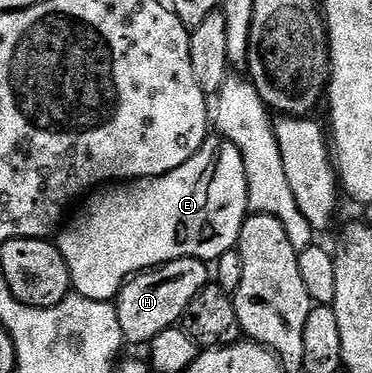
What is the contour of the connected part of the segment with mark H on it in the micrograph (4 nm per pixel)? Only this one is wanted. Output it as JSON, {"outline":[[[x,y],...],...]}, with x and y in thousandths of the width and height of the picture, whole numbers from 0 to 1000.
{"outline":[[[497,689],[398,721],[352,743],[315,791],[312,815],[323,845],[323,887],[341,917],[401,928],[430,887],[470,879],[487,863],[505,812],[543,788],[570,753],[570,721],[556,702],[524,689]]]}

